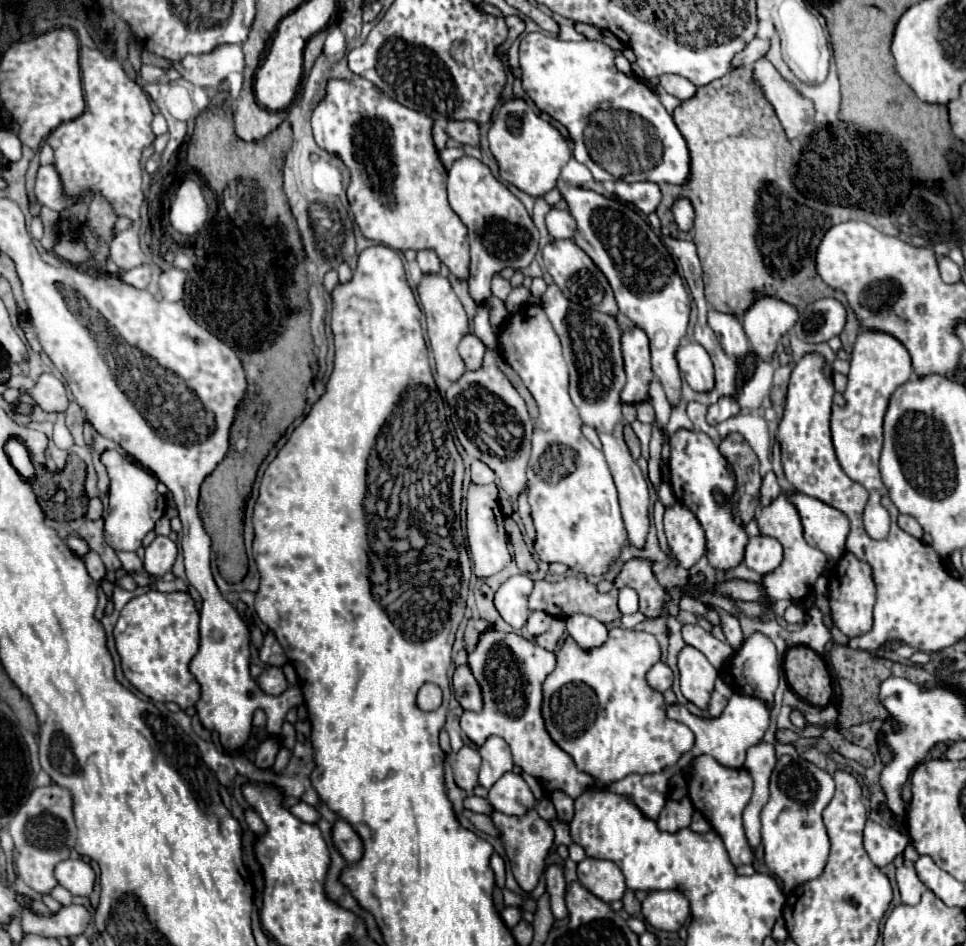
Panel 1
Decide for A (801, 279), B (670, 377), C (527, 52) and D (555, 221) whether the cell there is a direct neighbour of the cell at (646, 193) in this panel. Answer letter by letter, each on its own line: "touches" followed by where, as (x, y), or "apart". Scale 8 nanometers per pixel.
A: touches (660, 197)
B: touches (632, 204)
C: touches (638, 181)
D: apart

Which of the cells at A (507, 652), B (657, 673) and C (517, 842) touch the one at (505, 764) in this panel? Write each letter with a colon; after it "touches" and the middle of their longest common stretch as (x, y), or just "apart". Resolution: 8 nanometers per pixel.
A: touches (505, 743)
B: apart
C: apart

